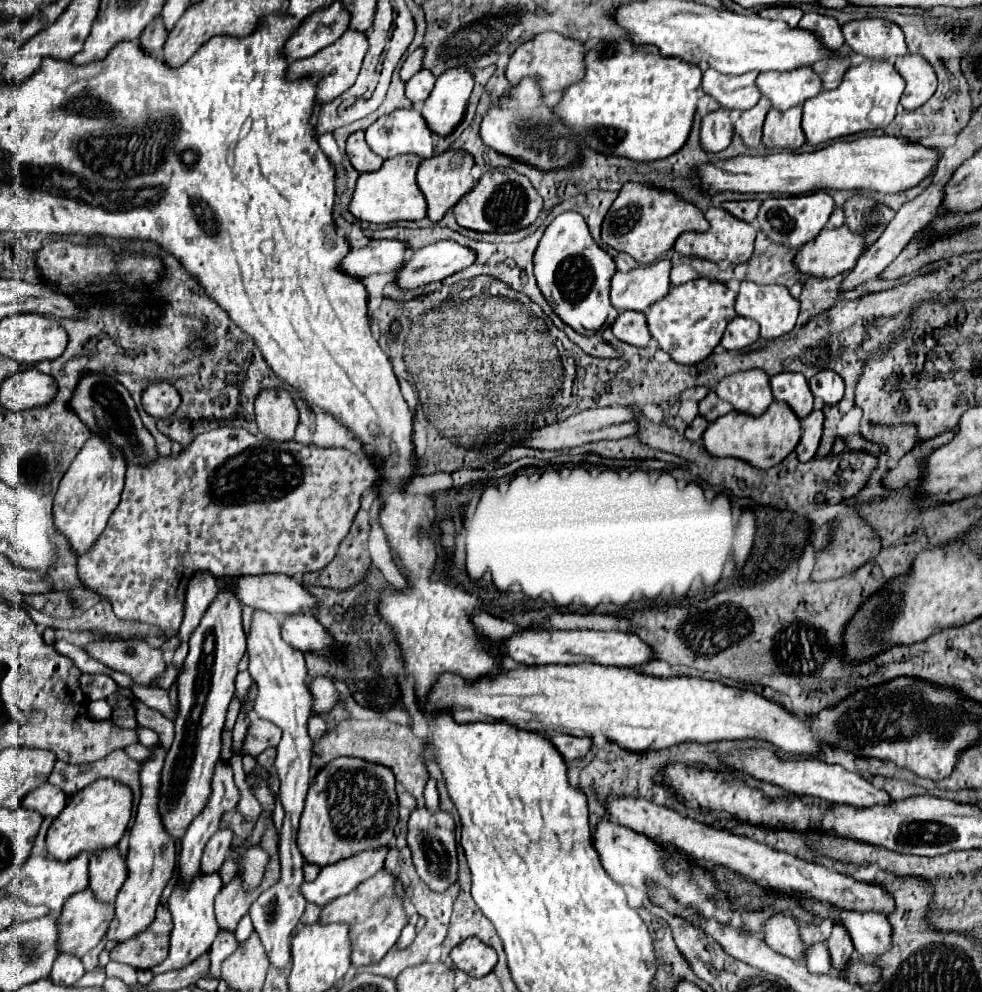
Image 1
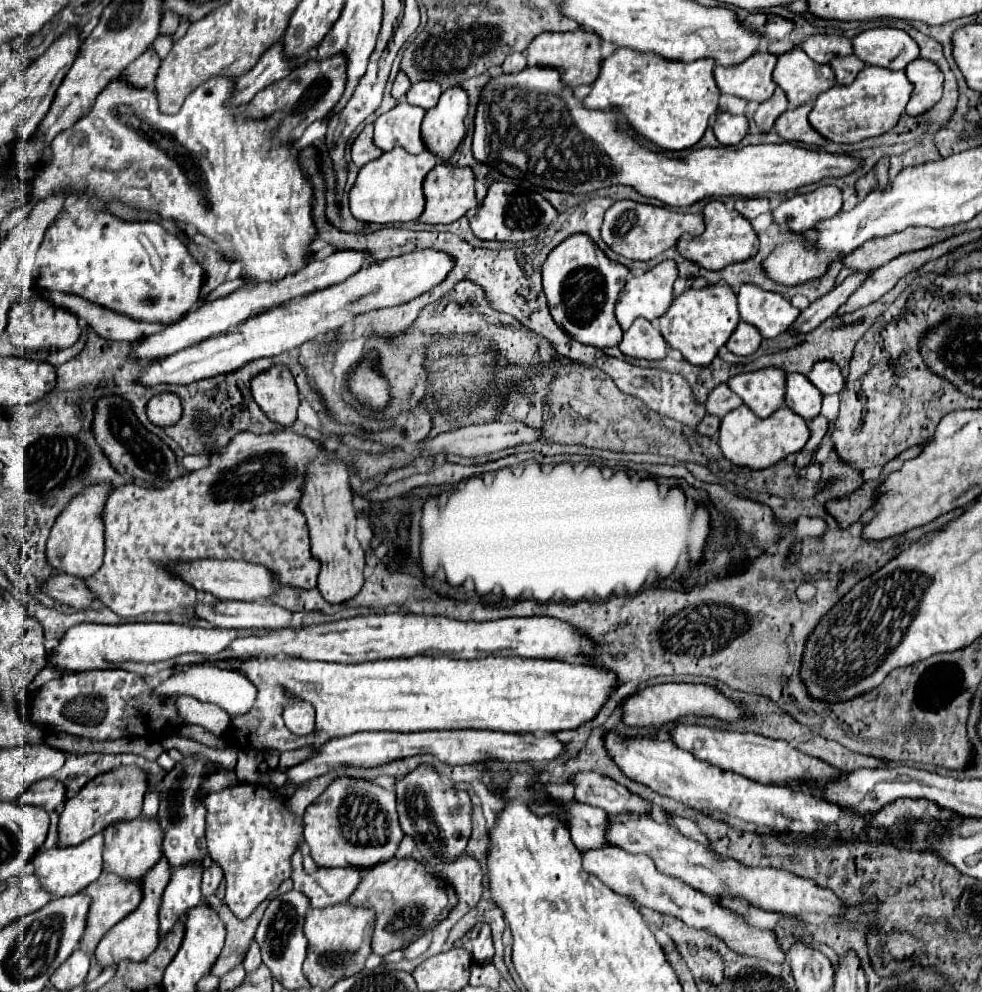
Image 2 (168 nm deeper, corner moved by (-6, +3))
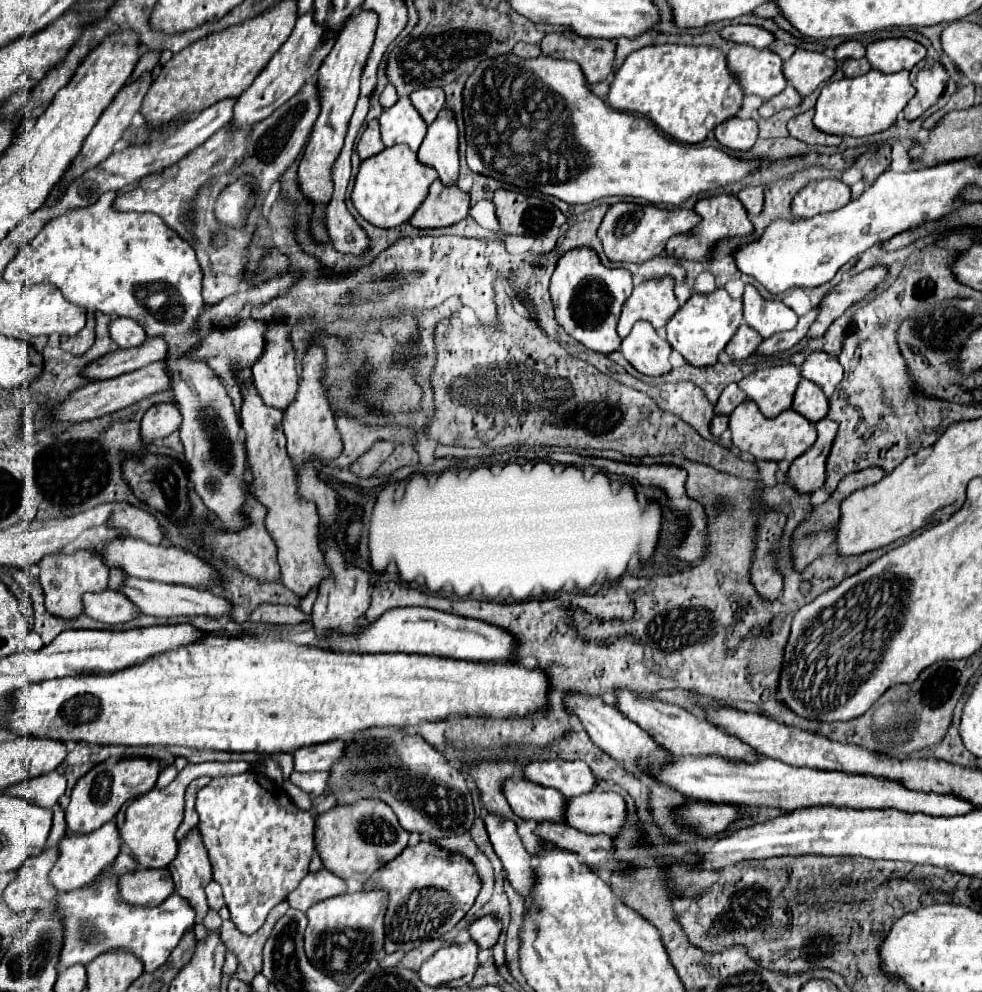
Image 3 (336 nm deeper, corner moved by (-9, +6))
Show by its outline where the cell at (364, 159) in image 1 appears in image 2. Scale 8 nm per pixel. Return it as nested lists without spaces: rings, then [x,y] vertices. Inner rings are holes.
[[[365,125],[365,129],[359,133],[359,137],[355,139],[353,147],[351,147],[351,157],[353,157],[353,163],[357,167],[363,167],[367,165],[369,161],[381,157],[381,149],[373,143],[373,125]]]

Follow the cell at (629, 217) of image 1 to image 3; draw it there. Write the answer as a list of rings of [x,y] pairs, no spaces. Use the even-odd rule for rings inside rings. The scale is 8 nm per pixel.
[[[630,202],[612,204],[602,220],[598,238],[602,240],[604,252],[612,262],[646,262],[654,256],[660,256],[666,248],[666,242],[682,232],[692,230],[700,224],[700,216],[694,210],[666,210],[656,206],[640,206]]]

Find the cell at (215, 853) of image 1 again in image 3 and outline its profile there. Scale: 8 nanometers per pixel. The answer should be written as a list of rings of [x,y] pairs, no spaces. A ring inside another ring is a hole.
[[[212,880],[208,886],[206,886],[206,896],[208,896],[208,906],[214,908],[214,910],[220,910],[224,906],[224,898],[222,898],[222,890],[220,890],[220,884],[216,880]]]

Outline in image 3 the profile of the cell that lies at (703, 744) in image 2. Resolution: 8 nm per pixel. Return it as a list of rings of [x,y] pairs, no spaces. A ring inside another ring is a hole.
[[[620,690],[618,700],[620,700],[620,712],[626,718],[630,718],[632,722],[640,724],[640,728],[644,728],[662,748],[670,750],[674,756],[704,756],[704,754],[708,756],[708,754],[716,754],[716,756],[724,756],[728,760],[740,760],[740,762],[758,762],[760,760],[760,754],[752,746],[748,746],[746,742],[740,742],[740,738],[728,734],[724,728],[714,726],[706,718],[698,718],[698,716],[694,716],[692,712],[688,712],[684,708],[648,698],[648,694],[634,696],[628,690]]]

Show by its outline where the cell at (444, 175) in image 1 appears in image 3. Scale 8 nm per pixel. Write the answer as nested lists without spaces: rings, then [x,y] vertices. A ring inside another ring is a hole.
[[[436,178],[430,186],[428,198],[410,218],[410,224],[416,228],[440,228],[452,226],[468,216],[470,210],[470,194],[460,190],[458,184],[446,186],[440,178]]]

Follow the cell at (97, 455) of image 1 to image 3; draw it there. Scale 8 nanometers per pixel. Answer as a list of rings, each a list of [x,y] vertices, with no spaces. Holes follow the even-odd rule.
[[[76,550],[74,554],[46,554],[40,560],[38,568],[38,578],[46,596],[46,608],[50,614],[56,614],[60,618],[74,618],[82,614],[82,594],[106,590],[110,572],[100,554],[92,554],[92,550]]]

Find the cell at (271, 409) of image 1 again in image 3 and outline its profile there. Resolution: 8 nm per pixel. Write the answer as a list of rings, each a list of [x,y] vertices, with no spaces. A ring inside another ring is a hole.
[[[276,322],[276,324],[272,324],[272,330],[268,330],[268,350],[264,350],[264,358],[260,358],[260,362],[256,362],[256,366],[252,366],[252,382],[266,406],[286,410],[292,404],[292,400],[296,398],[296,390],[298,390],[296,352],[292,348],[286,324]]]

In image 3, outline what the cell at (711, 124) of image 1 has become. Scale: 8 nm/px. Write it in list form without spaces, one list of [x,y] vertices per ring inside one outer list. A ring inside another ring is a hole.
[[[732,116],[728,120],[724,120],[722,124],[716,126],[714,130],[716,134],[716,140],[730,148],[730,150],[750,150],[758,138],[758,126],[754,120],[744,120],[744,118],[738,118],[738,116]]]

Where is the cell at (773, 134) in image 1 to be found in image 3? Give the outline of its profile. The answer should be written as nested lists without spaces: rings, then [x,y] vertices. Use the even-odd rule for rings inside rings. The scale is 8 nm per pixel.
[[[808,110],[804,114],[798,114],[796,118],[792,118],[788,122],[788,132],[790,136],[806,142],[806,144],[824,144],[824,146],[836,146],[842,142],[840,136],[832,136],[832,134],[824,134],[820,130],[814,128],[812,124],[812,112],[814,110]]]

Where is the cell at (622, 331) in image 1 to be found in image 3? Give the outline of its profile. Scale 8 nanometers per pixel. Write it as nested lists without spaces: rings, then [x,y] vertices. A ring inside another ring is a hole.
[[[636,322],[632,332],[622,340],[620,352],[642,374],[660,376],[672,370],[668,340],[662,340],[656,330],[646,322]]]

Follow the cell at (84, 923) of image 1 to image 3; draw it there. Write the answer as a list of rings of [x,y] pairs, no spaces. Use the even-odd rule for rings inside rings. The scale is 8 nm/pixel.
[[[168,868],[160,870],[134,870],[118,878],[122,898],[132,906],[158,906],[172,894],[172,878]]]

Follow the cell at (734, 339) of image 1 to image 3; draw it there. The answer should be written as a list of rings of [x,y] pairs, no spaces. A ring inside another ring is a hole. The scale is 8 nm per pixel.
[[[742,324],[728,342],[726,352],[732,360],[746,360],[756,352],[760,342],[762,342],[760,334],[756,334],[756,330],[752,330],[748,324]]]

